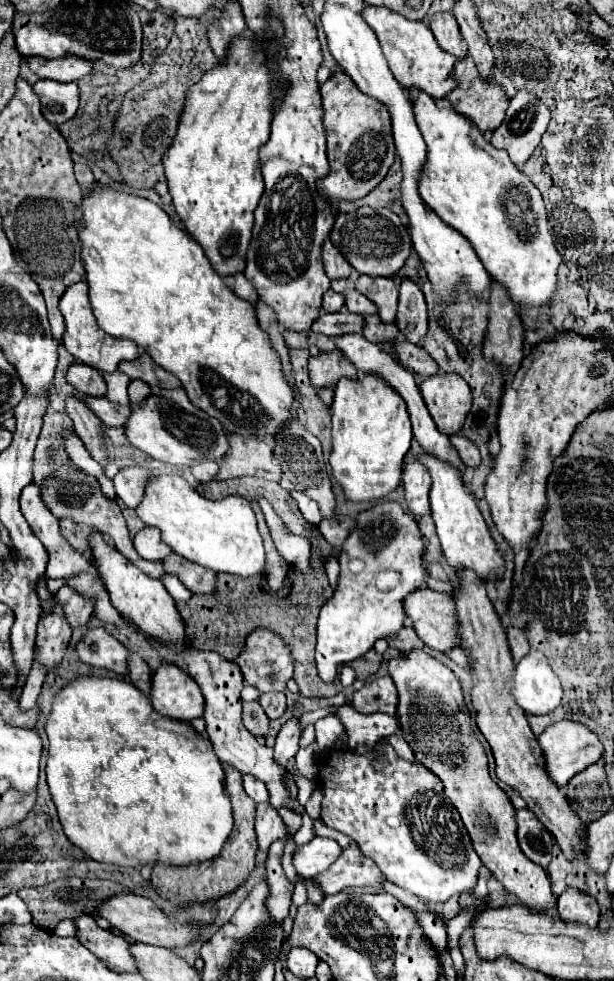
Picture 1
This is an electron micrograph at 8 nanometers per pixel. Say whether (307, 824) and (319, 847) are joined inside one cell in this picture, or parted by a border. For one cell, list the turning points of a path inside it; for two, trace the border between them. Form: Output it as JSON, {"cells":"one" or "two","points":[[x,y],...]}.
{"cells":"two","points":[[294,853],[296,853],[296,851],[301,846],[308,844],[311,840],[313,840],[313,838],[316,837]]}

